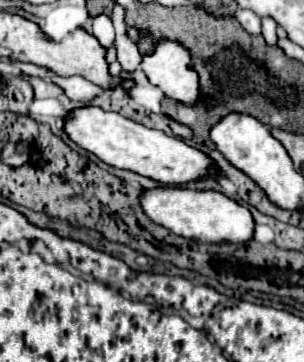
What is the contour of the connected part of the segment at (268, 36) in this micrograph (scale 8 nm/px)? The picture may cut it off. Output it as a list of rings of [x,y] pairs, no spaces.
[[[263,19],[263,39],[267,45],[277,45],[277,29],[275,29],[275,21],[273,19]]]

